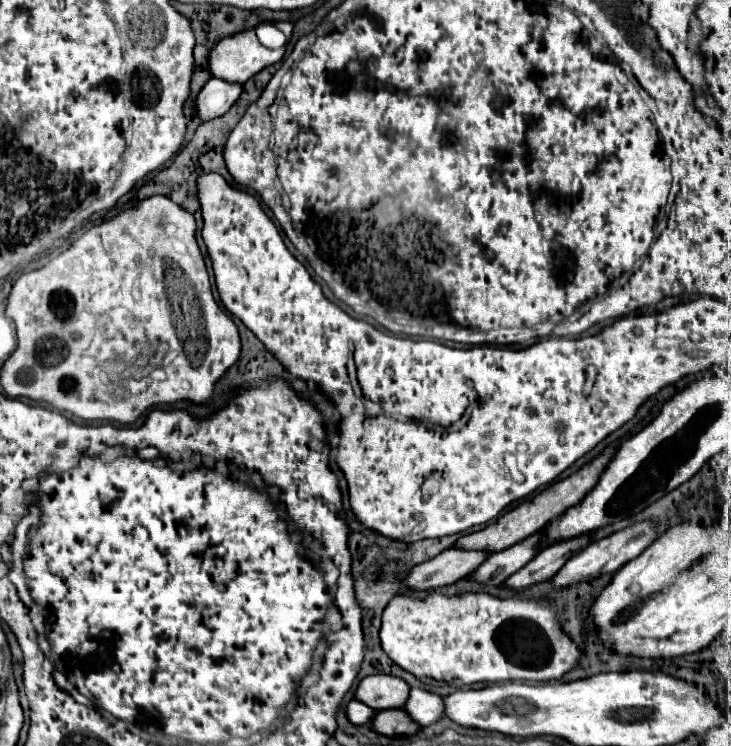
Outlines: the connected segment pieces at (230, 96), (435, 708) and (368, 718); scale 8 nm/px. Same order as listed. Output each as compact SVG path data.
M212 78L196 98L198 114L202 120L212 120L228 112L228 108L238 100L242 94L240 82L228 82L222 78Z
M412 688L404 710L420 726L430 726L444 716L446 704L444 704L444 696L440 696L440 694L434 694L434 692L422 690L422 688Z
M352 700L348 704L348 718L352 724L372 724L374 714L376 714L376 710L362 704L360 700Z

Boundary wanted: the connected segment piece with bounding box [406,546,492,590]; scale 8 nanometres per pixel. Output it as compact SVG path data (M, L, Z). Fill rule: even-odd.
M452 546L452 548L444 550L432 562L418 564L418 568L414 568L414 572L410 572L406 582L410 588L434 590L434 588L452 584L458 578L474 572L490 556L492 556L492 552L488 552L488 550L466 550L466 548L458 550L456 546Z

